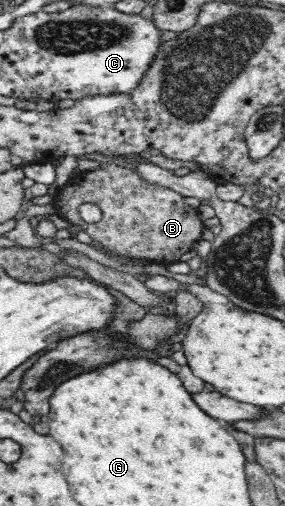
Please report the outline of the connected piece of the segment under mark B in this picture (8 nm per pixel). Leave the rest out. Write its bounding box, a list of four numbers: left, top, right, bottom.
[53,162,207,265]

